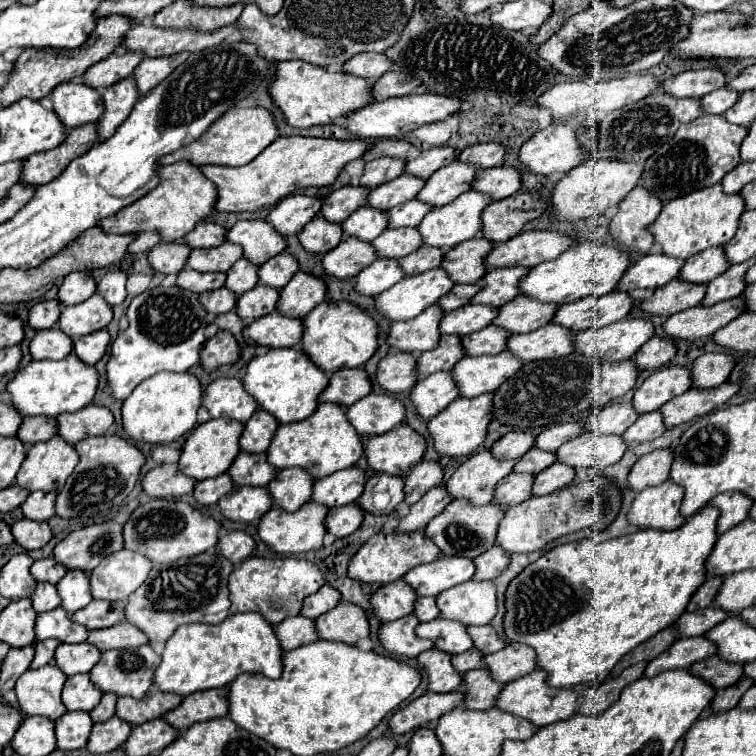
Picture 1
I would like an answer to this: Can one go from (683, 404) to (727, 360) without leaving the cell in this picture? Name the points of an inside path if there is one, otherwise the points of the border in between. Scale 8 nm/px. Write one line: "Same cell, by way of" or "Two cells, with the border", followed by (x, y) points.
Two cells, with the border (692, 388), (709, 389), (712, 387), (717, 387), (718, 385), (721, 385), (722, 383), (725, 383), (729, 380)

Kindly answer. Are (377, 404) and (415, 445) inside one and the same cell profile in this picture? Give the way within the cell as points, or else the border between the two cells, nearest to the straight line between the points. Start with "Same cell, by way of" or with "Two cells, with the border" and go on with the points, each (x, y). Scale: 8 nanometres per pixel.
Two cells, with the border (363, 438), (372, 437), (372, 435), (381, 435), (382, 433), (386, 433), (386, 431), (390, 431), (390, 429), (396, 427)

